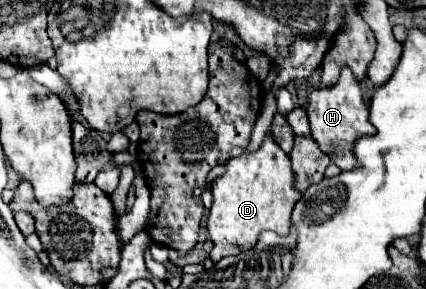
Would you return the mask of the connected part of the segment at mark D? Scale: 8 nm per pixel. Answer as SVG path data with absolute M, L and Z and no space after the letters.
M266 135L262 147L256 153L246 153L226 163L226 173L212 183L212 207L208 213L208 237L212 241L210 259L218 263L222 257L238 255L254 247L262 231L274 231L288 235L290 215L300 201L300 193L294 189L294 173L290 169L288 155Z

